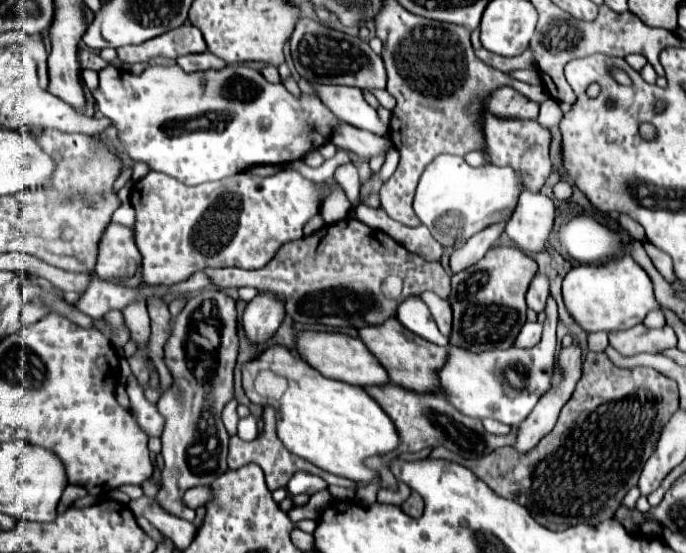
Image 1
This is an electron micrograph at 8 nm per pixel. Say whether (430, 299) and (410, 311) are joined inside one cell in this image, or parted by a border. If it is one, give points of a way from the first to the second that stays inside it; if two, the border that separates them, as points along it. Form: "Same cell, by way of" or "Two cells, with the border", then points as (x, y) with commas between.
Two cells, with the border (421, 296), (422, 301), (428, 306), (440, 333), (449, 338)

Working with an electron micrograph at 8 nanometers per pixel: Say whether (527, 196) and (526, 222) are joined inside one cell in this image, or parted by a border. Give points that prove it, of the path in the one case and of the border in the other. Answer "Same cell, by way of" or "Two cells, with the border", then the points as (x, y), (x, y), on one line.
Same cell, by way of (527, 209)

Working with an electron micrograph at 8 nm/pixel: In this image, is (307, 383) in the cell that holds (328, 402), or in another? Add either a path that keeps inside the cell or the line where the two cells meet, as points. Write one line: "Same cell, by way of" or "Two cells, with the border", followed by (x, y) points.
Same cell, by way of (319, 390)

